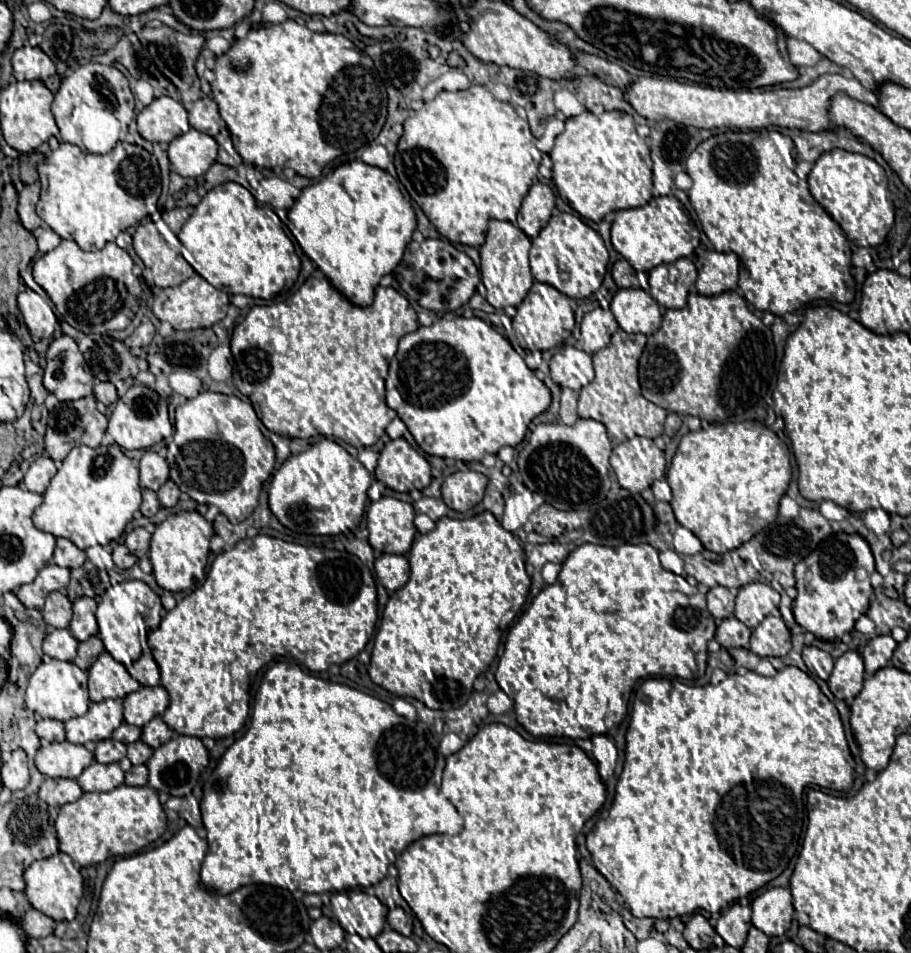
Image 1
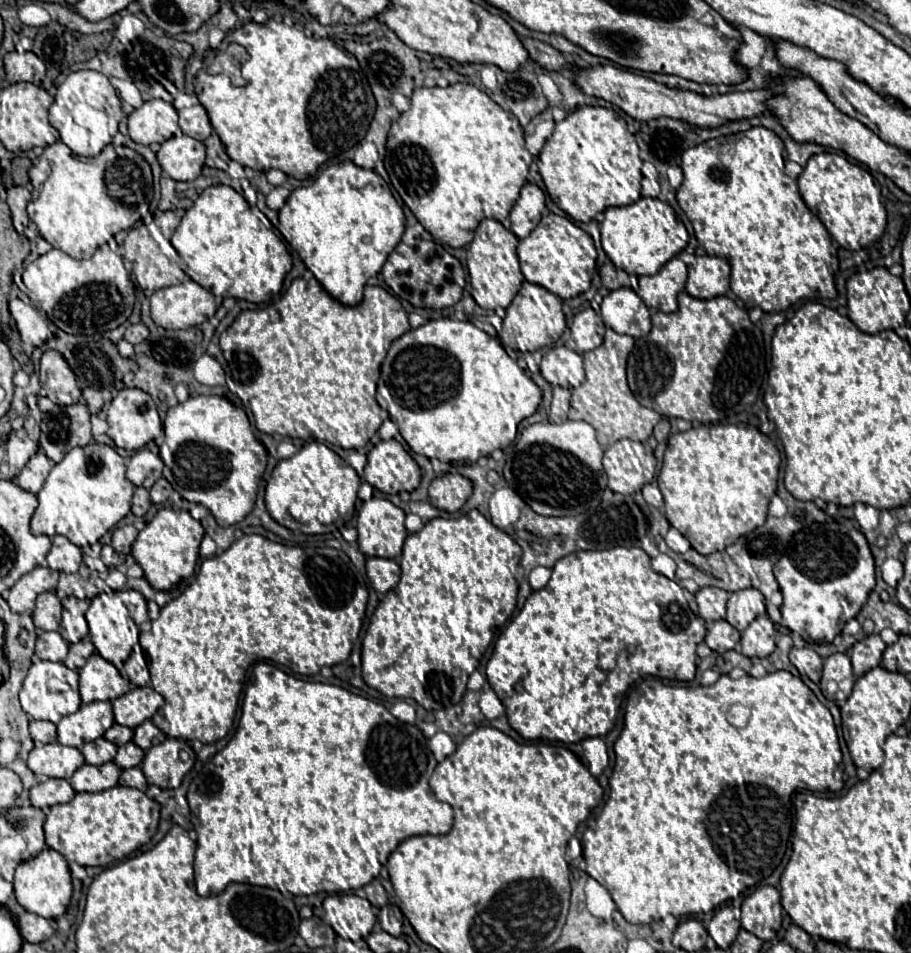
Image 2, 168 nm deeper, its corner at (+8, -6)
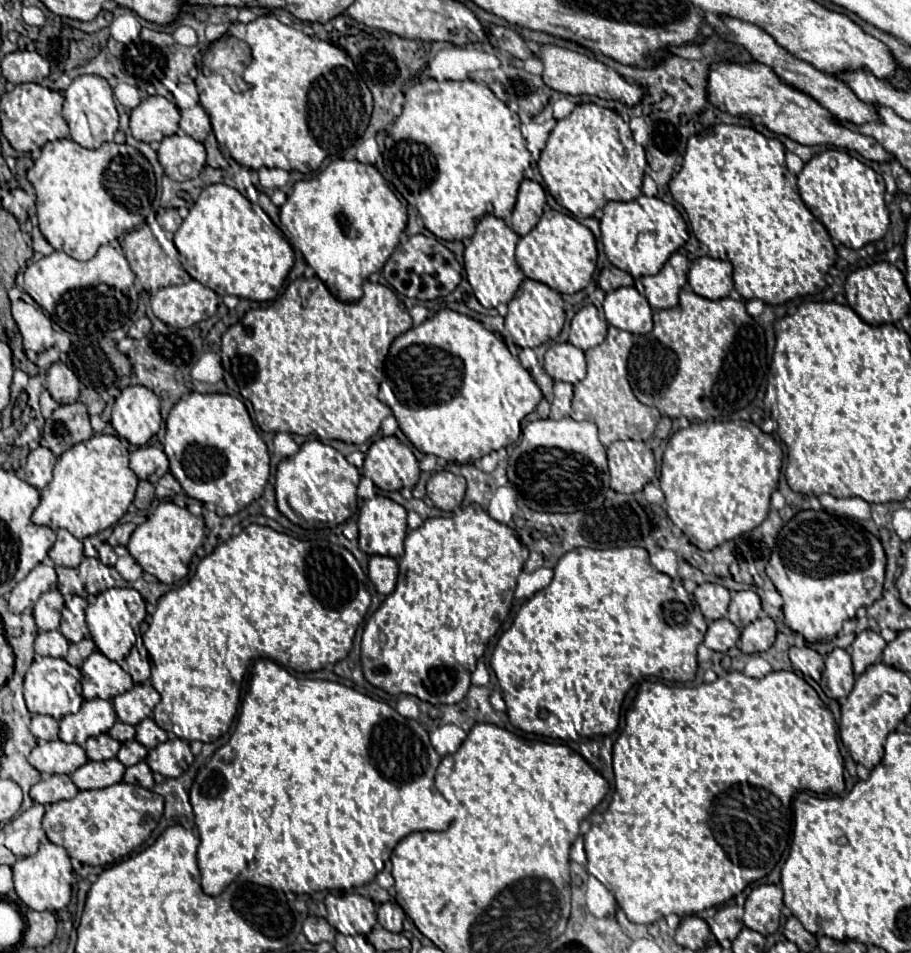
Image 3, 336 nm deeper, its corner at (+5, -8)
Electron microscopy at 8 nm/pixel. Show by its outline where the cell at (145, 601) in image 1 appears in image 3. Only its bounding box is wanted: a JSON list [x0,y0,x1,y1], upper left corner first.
[86,589,150,665]

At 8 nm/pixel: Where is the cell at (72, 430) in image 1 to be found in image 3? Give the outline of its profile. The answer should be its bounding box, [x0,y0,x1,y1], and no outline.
[42,401,94,457]

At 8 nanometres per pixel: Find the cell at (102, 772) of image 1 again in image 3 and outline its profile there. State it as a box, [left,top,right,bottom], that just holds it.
[72,759,126,789]

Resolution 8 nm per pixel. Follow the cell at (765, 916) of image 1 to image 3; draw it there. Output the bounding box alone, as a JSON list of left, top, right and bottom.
[744,885,782,935]

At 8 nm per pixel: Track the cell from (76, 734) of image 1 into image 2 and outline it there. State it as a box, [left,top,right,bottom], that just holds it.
[57,701,113,749]

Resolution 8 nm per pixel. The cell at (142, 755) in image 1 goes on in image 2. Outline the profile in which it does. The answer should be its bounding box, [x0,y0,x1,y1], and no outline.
[115,741,145,769]

